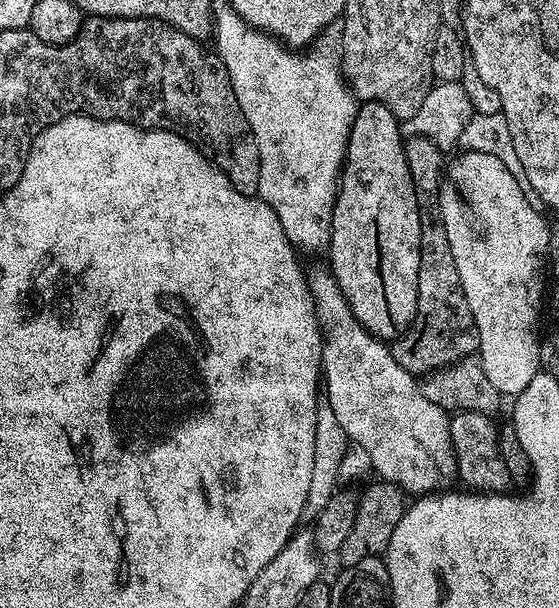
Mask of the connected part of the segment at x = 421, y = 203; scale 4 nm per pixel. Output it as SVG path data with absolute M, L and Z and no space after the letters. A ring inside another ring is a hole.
M407 135L404 143L408 174L412 174L420 213L422 249L416 298L418 309L410 329L393 341L392 351L401 368L415 374L426 374L433 369L447 368L458 360L473 357L478 351L478 331L472 310L468 310L468 298L464 298L464 286L460 286L460 274L456 274L456 258L452 258L452 246L448 246L448 230L444 230L442 221L443 149L423 136Z

